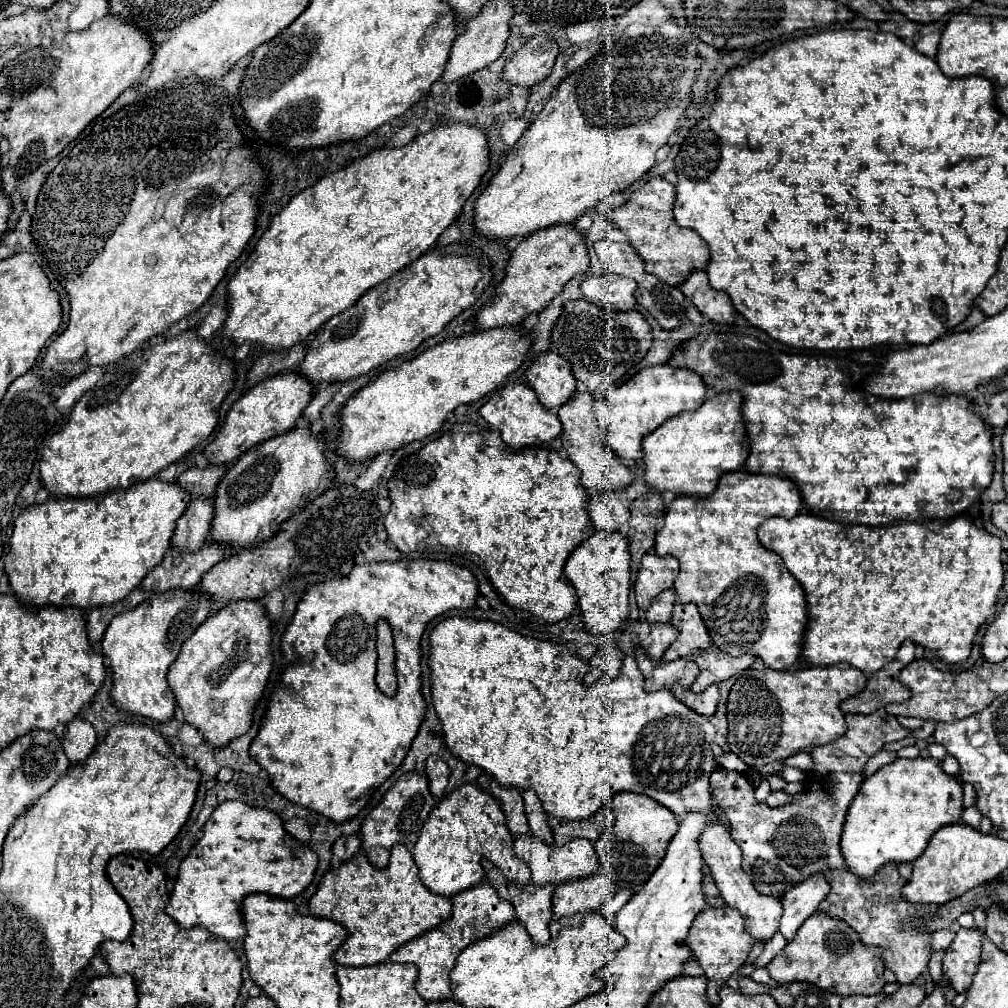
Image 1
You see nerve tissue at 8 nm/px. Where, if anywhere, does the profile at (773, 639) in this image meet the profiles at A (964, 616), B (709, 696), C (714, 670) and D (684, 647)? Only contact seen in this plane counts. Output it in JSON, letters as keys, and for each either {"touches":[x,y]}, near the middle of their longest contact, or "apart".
{"A":{"touches":[789,572]},"B":"apart","C":{"touches":[734,654]},"D":{"touches":[701,618]}}

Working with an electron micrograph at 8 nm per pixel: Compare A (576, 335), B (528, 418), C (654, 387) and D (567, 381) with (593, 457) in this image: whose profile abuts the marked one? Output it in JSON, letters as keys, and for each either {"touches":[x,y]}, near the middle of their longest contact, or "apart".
{"A":{"touches":[584,388]},"B":{"touches":[560,421]},"C":{"touches":[610,447]},"D":{"touches":[568,400]}}

